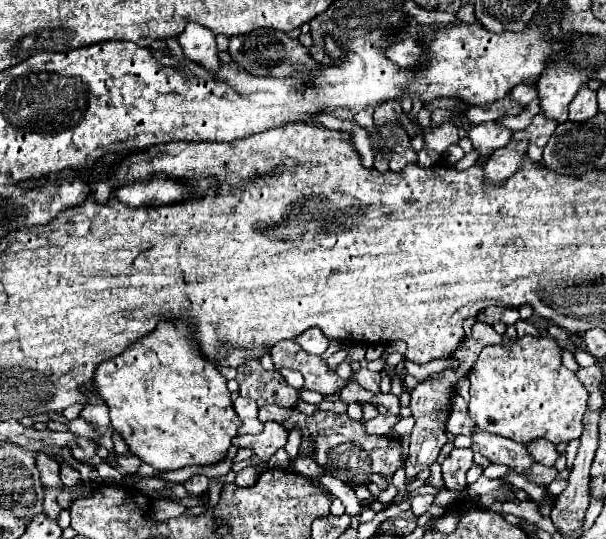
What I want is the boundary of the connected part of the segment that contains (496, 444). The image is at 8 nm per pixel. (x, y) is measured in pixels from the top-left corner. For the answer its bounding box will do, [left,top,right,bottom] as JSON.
[473,430,535,474]

